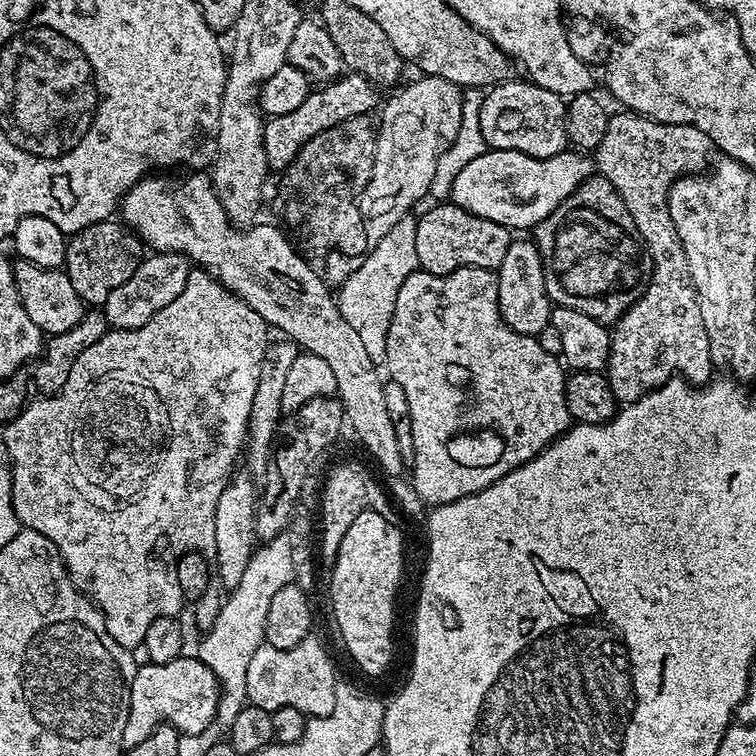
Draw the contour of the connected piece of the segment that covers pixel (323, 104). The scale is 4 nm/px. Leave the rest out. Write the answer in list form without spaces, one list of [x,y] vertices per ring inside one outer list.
[[[344,74],[335,82],[325,83],[317,87],[317,90],[309,91],[306,102],[298,106],[298,110],[290,110],[290,114],[273,116],[264,126],[264,149],[268,159],[269,169],[287,169],[293,158],[302,150],[302,146],[314,134],[322,130],[330,130],[330,126],[338,126],[338,122],[346,122],[346,118],[355,116],[367,116],[377,107],[376,92],[377,85],[371,84],[364,76],[355,74]]]

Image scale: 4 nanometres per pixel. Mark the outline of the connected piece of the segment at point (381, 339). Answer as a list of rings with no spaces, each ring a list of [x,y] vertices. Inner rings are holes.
[[[409,214],[382,238],[366,255],[362,266],[346,278],[343,285],[338,288],[338,303],[342,318],[358,330],[358,338],[370,354],[370,358],[377,362],[383,361],[386,354],[386,334],[390,330],[390,318],[394,314],[394,306],[398,302],[398,290],[410,274],[420,268],[418,262],[418,246],[414,246],[416,237],[415,215]]]

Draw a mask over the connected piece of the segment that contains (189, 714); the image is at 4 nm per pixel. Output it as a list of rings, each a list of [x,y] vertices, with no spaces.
[[[181,654],[174,662],[165,664],[141,663],[134,674],[134,686],[130,686],[130,706],[126,718],[126,730],[122,730],[122,742],[125,749],[138,746],[142,738],[150,738],[150,734],[160,724],[170,724],[177,732],[186,736],[204,736],[208,727],[213,727],[218,702],[220,701],[220,683],[210,670],[195,655]]]

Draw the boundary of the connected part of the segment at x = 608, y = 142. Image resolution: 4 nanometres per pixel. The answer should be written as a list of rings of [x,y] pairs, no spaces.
[[[620,110],[617,116],[616,113],[609,115],[608,125],[606,126],[606,138],[602,138],[602,142],[595,150],[594,164],[598,169],[599,175],[604,176],[614,186],[614,190],[618,190],[622,202],[626,202],[626,210],[630,210],[630,218],[634,218],[634,226],[640,231],[640,236],[644,239],[644,244],[648,248],[648,253],[652,259],[652,280],[648,284],[648,291],[642,294],[640,301],[629,312],[625,312],[611,329],[612,349],[610,350],[606,375],[610,382],[610,390],[614,390],[614,398],[621,405],[636,403],[646,393],[667,384],[675,376],[683,378],[688,383],[697,386],[703,386],[713,379],[714,373],[712,373],[712,368],[714,369],[714,362],[710,358],[710,342],[706,338],[706,326],[702,322],[702,310],[700,309],[700,303],[698,302],[696,291],[690,278],[690,270],[686,262],[686,250],[682,250],[682,242],[678,238],[678,230],[674,230],[674,222],[670,218],[670,210],[668,209],[668,192],[671,190],[673,182],[680,179],[681,176],[695,176],[705,171],[710,164],[708,155],[711,152],[714,152],[712,140],[706,134],[702,134],[702,130],[698,130],[694,126],[686,126],[685,124],[663,124],[657,120],[651,120],[645,116],[639,116],[636,112],[627,110]]]

